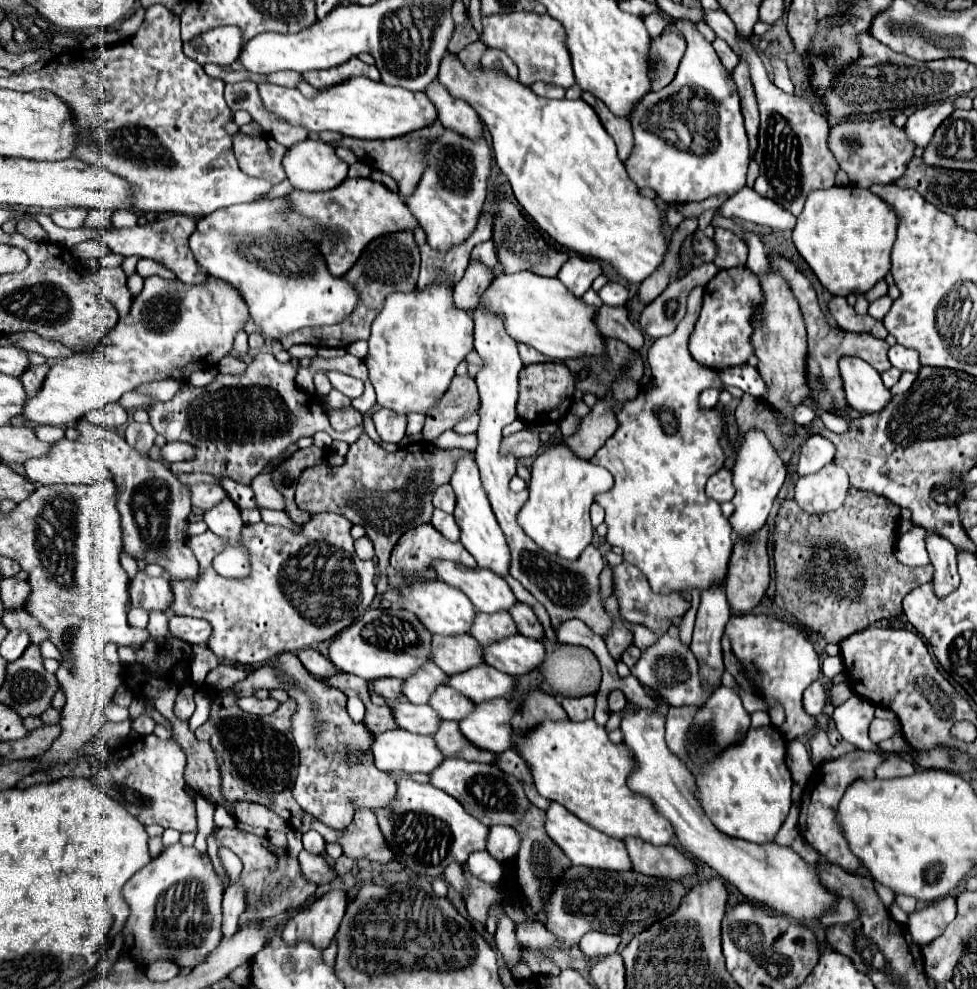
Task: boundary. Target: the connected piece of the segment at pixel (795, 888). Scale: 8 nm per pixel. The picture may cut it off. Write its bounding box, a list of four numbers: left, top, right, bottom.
[621,705,835,919]

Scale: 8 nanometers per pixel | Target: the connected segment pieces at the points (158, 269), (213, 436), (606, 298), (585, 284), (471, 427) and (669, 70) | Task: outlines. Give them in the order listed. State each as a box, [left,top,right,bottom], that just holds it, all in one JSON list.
[[137,259,175,279],[149,353,365,485],[599,281,625,305],[557,257,601,297],[453,411,479,433],[649,31,687,91]]

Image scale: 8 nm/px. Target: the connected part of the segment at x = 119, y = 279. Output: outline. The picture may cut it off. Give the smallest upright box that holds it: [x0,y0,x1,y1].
[93,267,131,317]

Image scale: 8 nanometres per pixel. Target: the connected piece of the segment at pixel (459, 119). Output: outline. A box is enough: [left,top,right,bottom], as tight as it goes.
[425,83,483,139]

